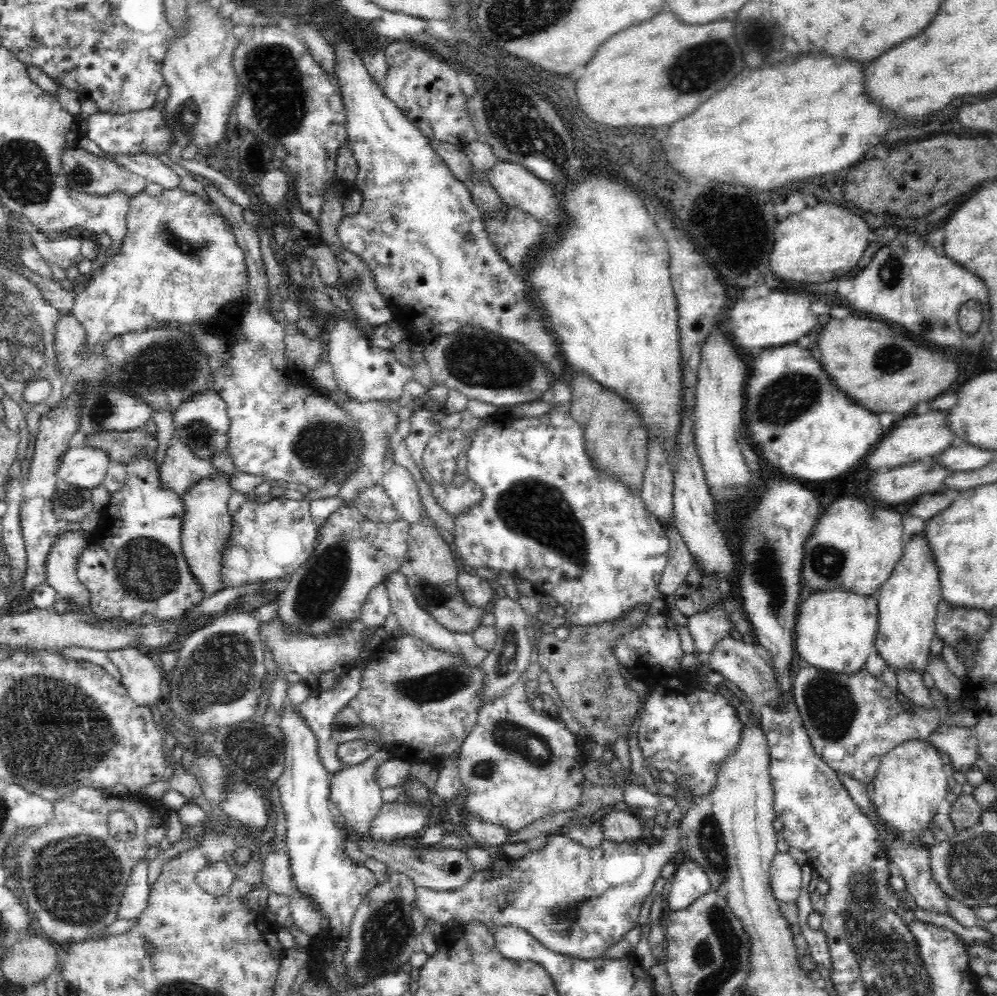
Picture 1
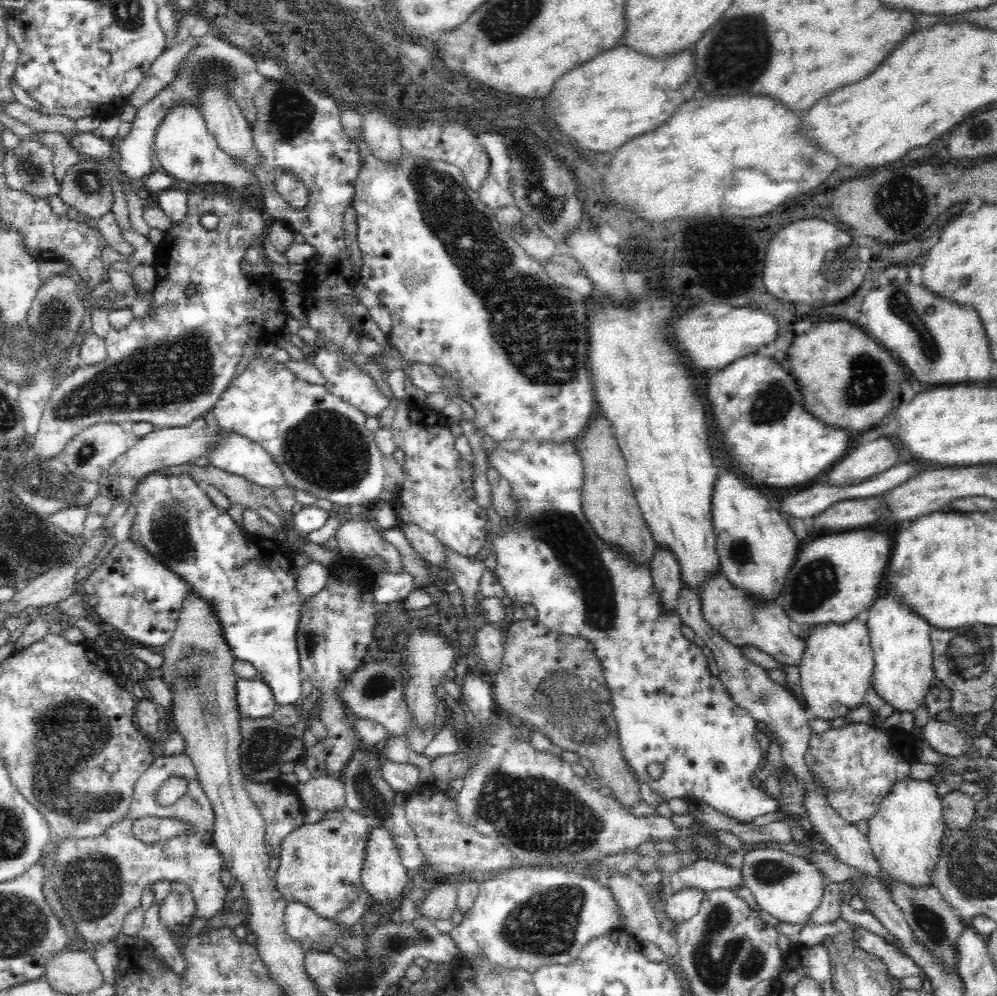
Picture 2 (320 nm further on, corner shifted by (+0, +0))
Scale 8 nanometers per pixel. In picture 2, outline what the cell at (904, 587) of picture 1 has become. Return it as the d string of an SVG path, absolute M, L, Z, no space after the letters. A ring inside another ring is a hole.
M892 594L873 603L867 621L875 662L871 687L894 712L914 712L925 704L926 693L931 690L934 678L930 624L907 604L900 604Z

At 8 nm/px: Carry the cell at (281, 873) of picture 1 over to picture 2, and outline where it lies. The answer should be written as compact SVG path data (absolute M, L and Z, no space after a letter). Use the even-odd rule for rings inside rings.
M300 901L287 902L283 925L288 936L300 944L305 954L320 952L332 956L330 949L326 948L328 944L330 947L341 946L346 938L354 936L344 924L318 916Z

